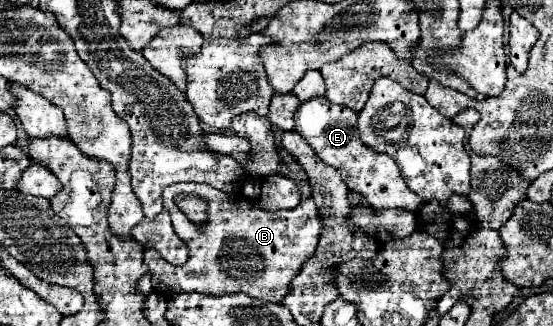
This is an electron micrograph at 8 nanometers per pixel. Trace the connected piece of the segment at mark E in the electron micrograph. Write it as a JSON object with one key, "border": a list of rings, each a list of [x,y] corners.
{"border":[[[314,97],[310,101],[300,103],[294,117],[296,117],[294,131],[300,133],[314,151],[318,151],[318,157],[324,163],[332,165],[342,175],[342,181],[348,185],[348,189],[358,191],[362,197],[368,199],[372,207],[406,209],[412,213],[418,211],[418,207],[422,207],[424,201],[418,199],[418,195],[414,195],[406,187],[394,159],[390,159],[388,155],[370,151],[368,147],[362,145],[358,135],[358,113],[342,105],[334,105],[326,97]]]}

